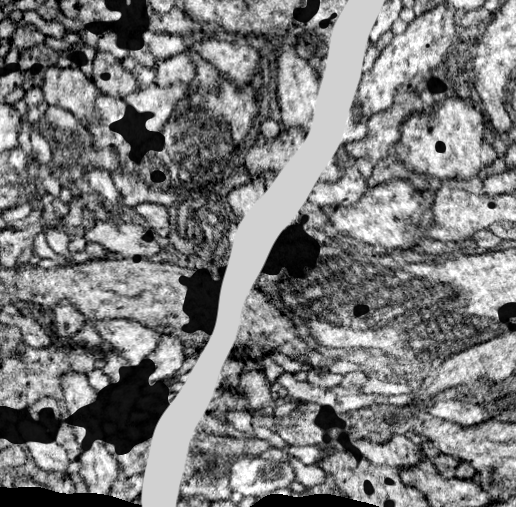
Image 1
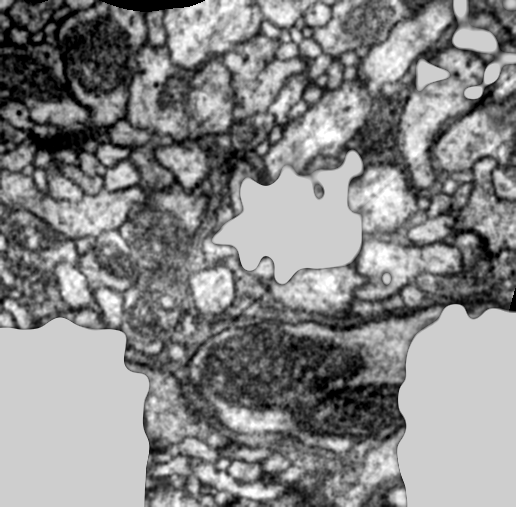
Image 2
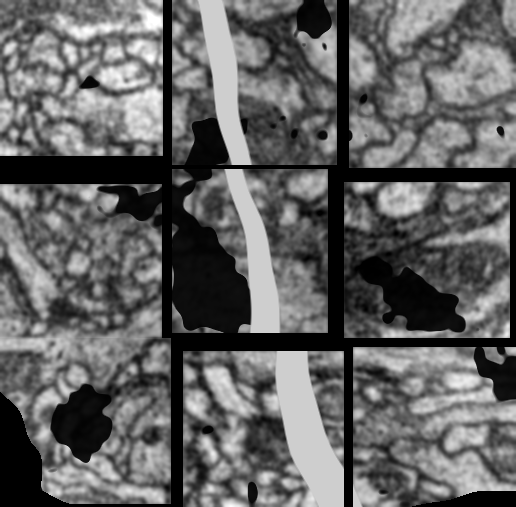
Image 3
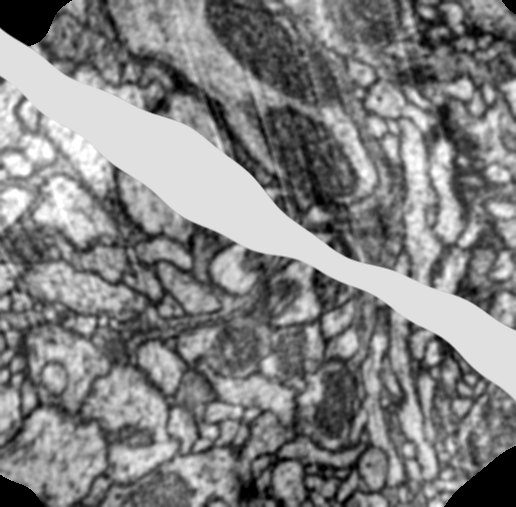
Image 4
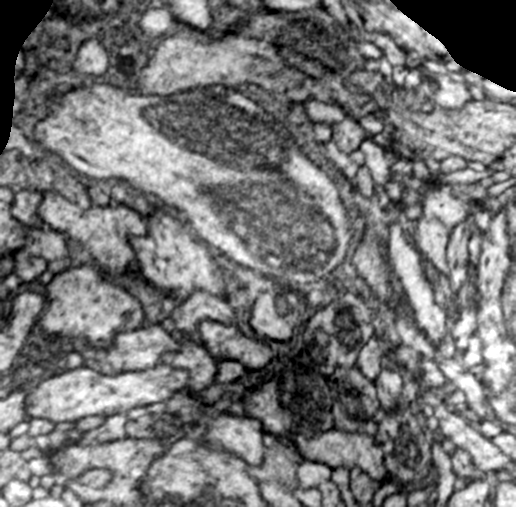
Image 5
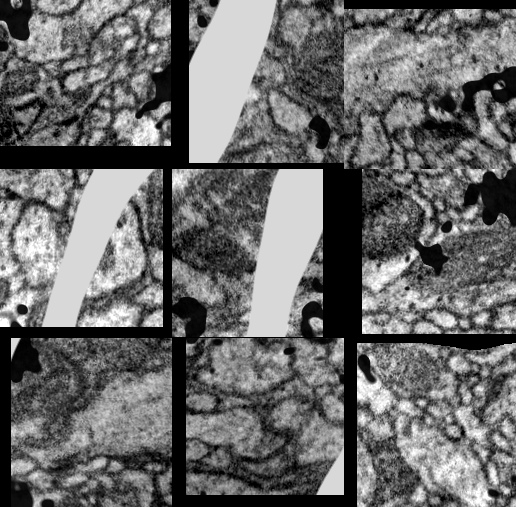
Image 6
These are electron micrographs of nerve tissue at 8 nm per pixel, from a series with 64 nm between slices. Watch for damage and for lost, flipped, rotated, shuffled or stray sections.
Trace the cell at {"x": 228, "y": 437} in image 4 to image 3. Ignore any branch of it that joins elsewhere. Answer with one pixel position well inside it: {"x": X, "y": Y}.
{"x": 146, "y": 50}

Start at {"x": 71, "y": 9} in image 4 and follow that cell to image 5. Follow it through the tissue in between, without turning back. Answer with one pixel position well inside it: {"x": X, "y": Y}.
{"x": 14, "y": 137}

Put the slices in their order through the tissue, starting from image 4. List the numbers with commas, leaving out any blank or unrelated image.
4, 5, 2, 1, 6, 3

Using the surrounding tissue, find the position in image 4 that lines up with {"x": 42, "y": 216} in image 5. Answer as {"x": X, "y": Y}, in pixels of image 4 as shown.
{"x": 46, "y": 129}

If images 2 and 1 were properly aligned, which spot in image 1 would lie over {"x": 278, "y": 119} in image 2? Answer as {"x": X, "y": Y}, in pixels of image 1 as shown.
{"x": 372, "y": 48}

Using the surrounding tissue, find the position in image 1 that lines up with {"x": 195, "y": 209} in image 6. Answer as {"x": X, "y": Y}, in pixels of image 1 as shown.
{"x": 463, "y": 304}

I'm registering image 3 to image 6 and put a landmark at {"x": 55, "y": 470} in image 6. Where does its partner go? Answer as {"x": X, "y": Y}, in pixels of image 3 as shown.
{"x": 384, "y": 375}

